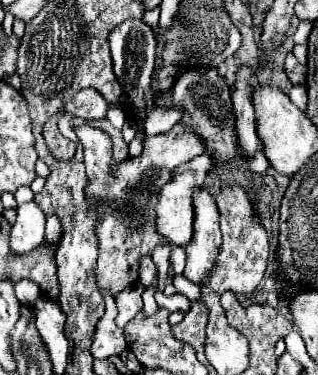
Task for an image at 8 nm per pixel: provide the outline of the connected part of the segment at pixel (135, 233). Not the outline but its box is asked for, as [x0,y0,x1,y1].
[74,122,204,296]

